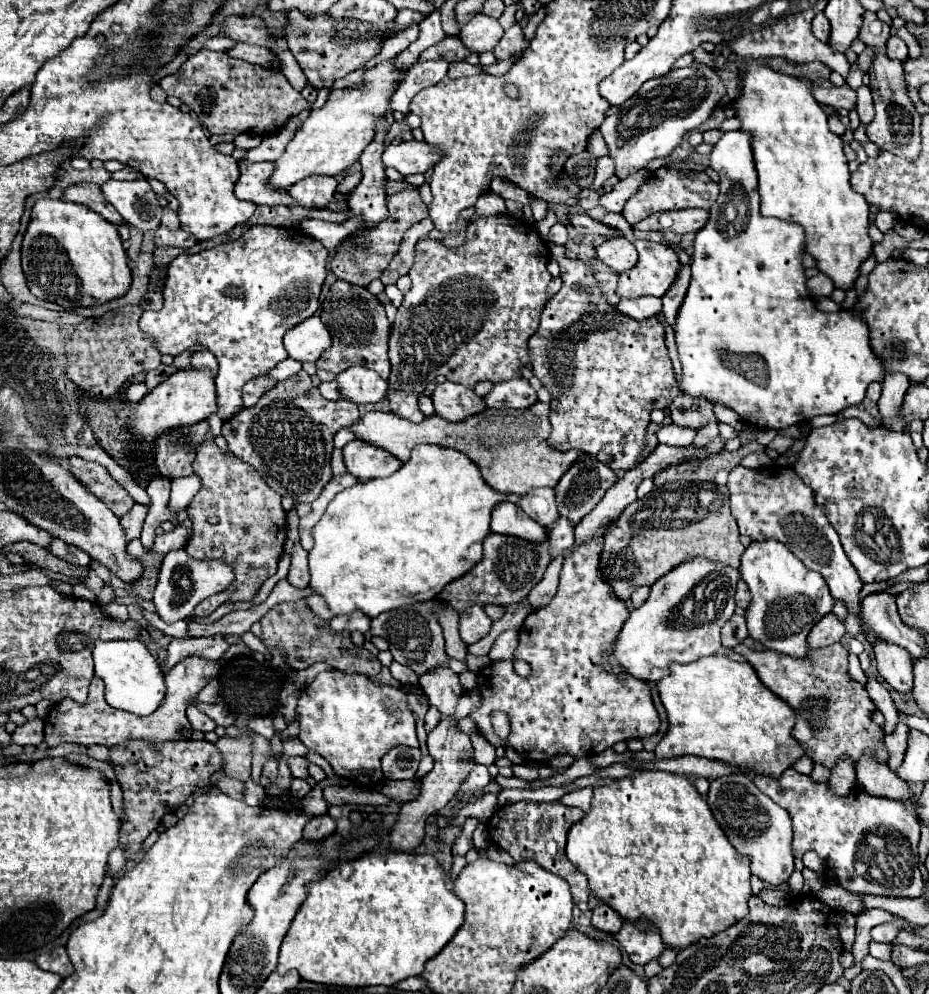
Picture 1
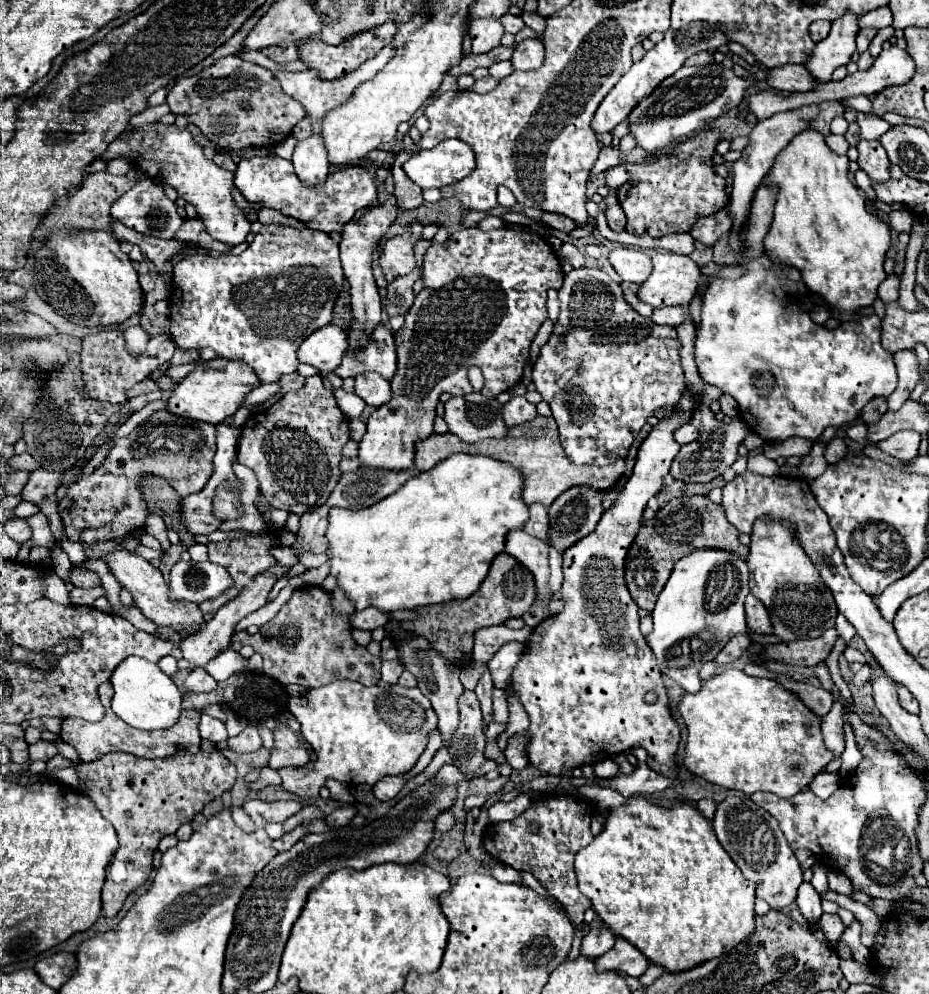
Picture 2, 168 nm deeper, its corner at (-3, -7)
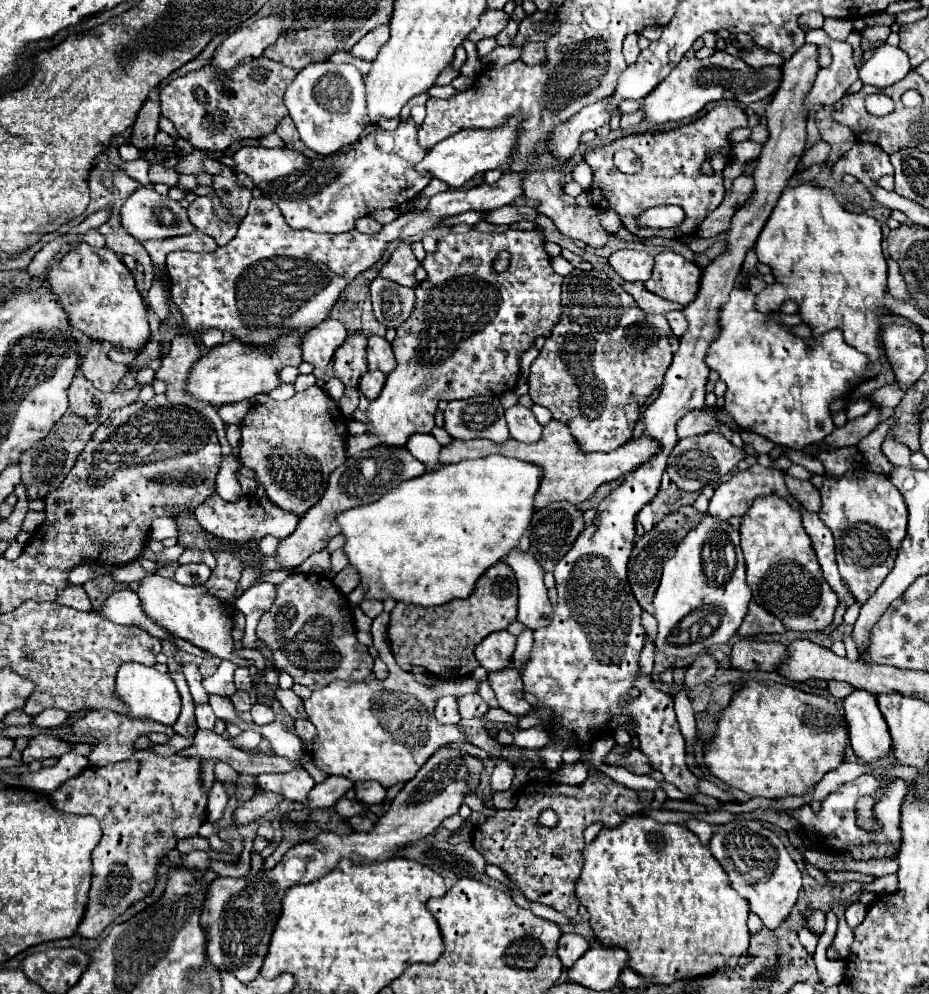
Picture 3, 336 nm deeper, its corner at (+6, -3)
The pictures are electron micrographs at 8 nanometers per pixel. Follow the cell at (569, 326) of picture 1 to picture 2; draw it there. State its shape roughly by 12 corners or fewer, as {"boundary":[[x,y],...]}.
{"boundary":[[567,273],[533,365],[575,465],[685,389],[675,327]]}

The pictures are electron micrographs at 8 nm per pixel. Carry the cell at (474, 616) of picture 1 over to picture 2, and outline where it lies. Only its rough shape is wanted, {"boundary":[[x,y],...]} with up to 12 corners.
{"boundary":[[529,627],[477,631],[473,659],[487,663],[507,641],[527,643]]}

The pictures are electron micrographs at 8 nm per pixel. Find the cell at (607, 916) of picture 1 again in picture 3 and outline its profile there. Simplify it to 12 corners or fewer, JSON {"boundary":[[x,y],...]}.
{"boundary":[[564,933],[558,955],[564,967],[572,967],[590,941],[578,933]]}

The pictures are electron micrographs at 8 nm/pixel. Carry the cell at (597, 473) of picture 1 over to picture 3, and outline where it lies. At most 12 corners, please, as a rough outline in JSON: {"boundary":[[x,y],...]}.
{"boundary":[[568,501],[534,511],[530,553],[552,571],[584,529]]}

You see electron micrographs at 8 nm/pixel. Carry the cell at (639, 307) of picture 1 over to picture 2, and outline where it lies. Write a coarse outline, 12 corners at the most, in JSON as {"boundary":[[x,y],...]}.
{"boundary":[[683,307],[657,309],[651,319],[659,325],[685,323]]}

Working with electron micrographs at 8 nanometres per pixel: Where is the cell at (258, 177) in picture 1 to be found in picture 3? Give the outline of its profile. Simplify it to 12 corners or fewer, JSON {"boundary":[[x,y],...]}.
{"boundary":[[416,125],[346,155],[242,147],[246,173],[292,229],[346,233],[418,197]]}

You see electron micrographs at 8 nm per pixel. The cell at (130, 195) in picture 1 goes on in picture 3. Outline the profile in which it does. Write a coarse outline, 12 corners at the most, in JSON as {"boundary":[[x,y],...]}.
{"boundary":[[152,187],[124,201],[120,223],[138,241],[194,231],[186,209]]}

